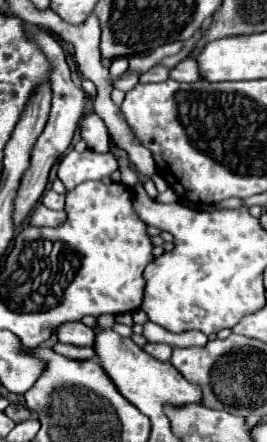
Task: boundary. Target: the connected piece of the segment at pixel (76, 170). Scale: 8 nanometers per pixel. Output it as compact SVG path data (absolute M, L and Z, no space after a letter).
M86 149L84 153L70 151L58 165L58 179L68 191L84 181L100 181L110 177L118 169L116 157L112 153L96 153Z

